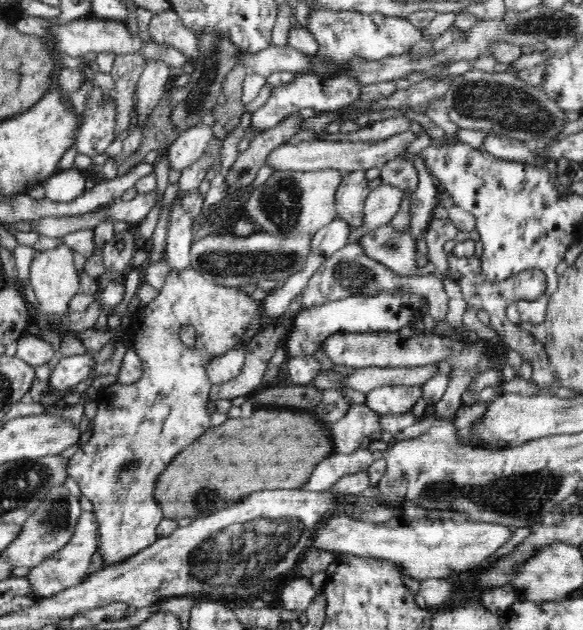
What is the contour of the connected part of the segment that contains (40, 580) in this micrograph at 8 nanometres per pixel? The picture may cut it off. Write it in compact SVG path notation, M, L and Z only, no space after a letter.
M89 506L84 510L77 520L77 526L69 542L48 556L41 564L31 567L29 573L24 577L29 581L34 596L41 599L49 598L57 593L61 593L66 588L75 586L81 582L81 579L87 575L93 553L98 550L98 524L94 512Z

